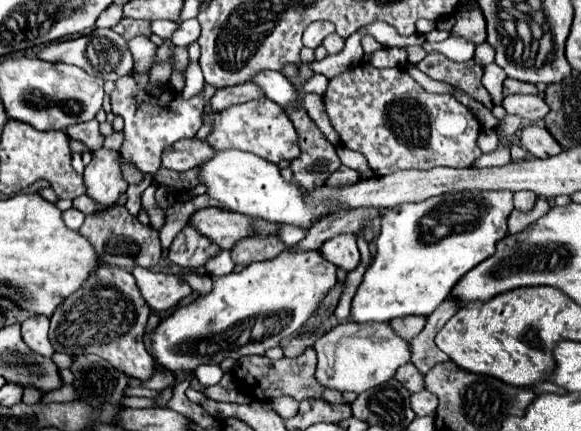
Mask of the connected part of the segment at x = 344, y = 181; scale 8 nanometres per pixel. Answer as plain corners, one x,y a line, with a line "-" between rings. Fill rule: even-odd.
340,166
340,170
334,172
328,180
330,186
350,186
350,184
356,184
356,182
358,182
358,172
350,170
346,166

